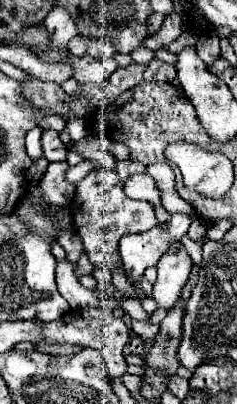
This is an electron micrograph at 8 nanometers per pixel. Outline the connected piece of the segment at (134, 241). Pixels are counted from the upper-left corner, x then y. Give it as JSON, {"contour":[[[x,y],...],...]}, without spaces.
{"contour":[[[176,212],[170,214],[166,228],[158,224],[152,230],[122,236],[120,256],[124,262],[124,270],[134,276],[134,284],[138,284],[138,278],[142,278],[148,266],[156,266],[160,256],[188,232],[190,222],[192,220],[188,214]]]}

